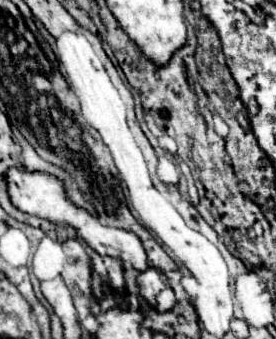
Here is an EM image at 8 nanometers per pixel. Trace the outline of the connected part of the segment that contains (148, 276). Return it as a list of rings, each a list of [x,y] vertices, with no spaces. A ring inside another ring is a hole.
[[[148,267],[146,271],[142,271],[138,275],[138,285],[140,285],[140,295],[152,307],[156,307],[156,295],[168,287],[168,279],[164,277],[162,271],[158,271],[154,267]]]

